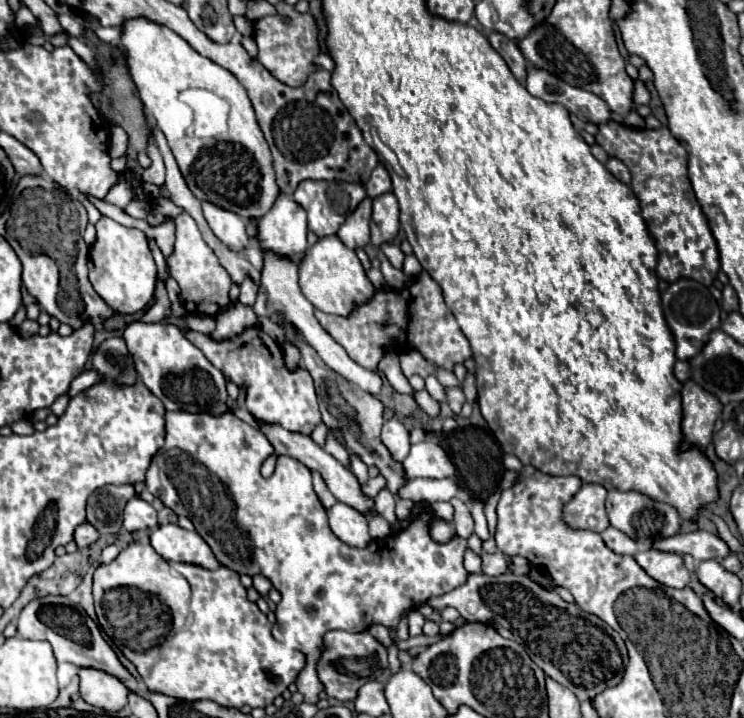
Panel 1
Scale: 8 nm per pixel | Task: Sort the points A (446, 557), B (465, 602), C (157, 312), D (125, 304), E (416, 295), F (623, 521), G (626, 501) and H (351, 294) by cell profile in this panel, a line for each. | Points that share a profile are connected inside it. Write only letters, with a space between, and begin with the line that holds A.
A
B
C
D
E
F G
H

